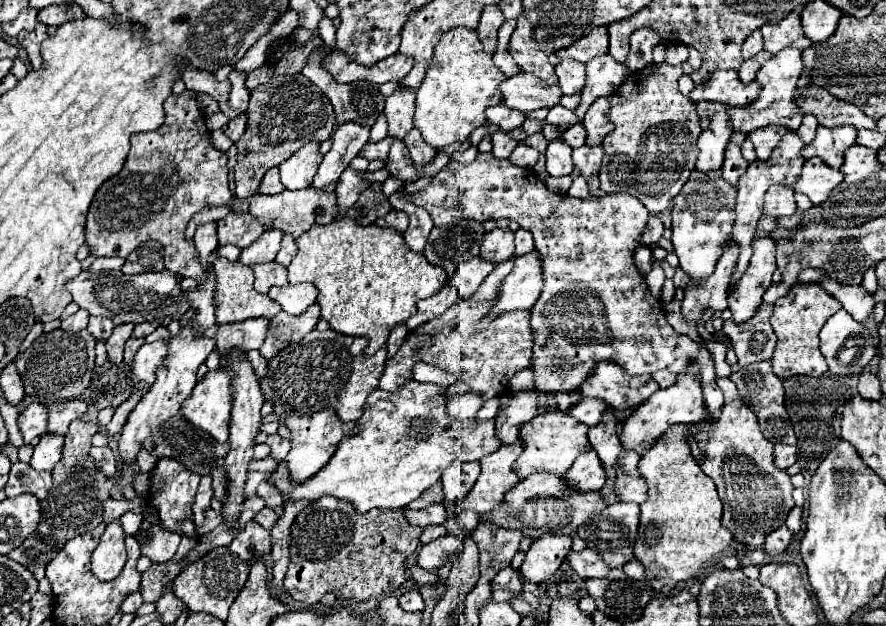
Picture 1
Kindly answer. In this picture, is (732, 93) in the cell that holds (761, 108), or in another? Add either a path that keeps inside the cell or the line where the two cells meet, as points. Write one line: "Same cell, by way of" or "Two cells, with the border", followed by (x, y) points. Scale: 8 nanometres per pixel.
Two cells, with the border (696, 103), (702, 101), (713, 101), (728, 104), (730, 107), (745, 107), (747, 106), (747, 104), (752, 104), (759, 97), (760, 84), (754, 81)

